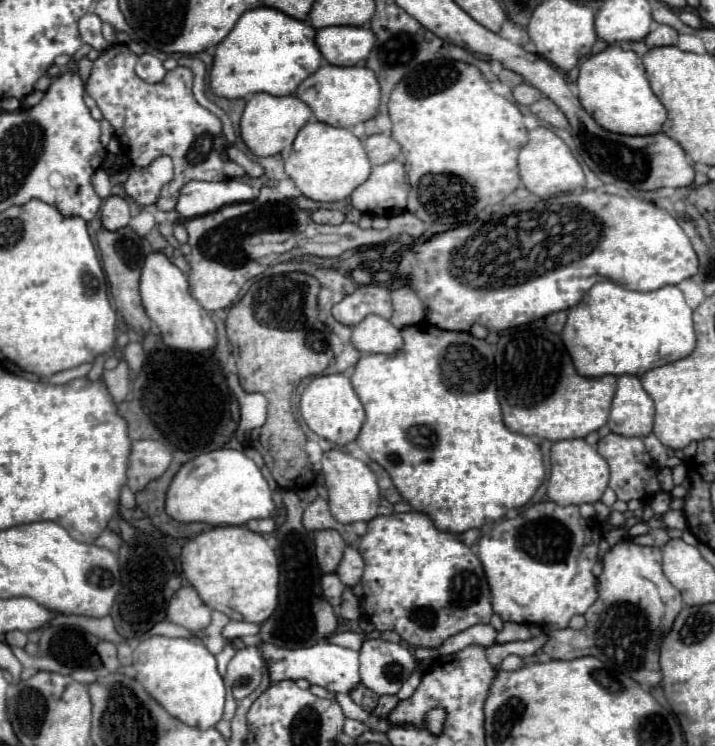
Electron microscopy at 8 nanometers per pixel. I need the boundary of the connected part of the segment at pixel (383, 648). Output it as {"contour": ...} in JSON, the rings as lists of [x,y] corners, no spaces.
{"contour":[[[381,638],[365,640],[359,656],[361,684],[379,696],[397,694],[417,666],[407,648]]]}

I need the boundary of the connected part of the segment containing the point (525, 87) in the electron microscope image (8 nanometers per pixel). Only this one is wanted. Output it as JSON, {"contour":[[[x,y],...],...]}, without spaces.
{"contour":[[[523,82],[523,84],[519,84],[519,86],[513,88],[513,98],[515,98],[519,104],[529,106],[529,104],[533,104],[533,102],[537,102],[537,100],[541,98],[541,92],[539,92],[535,86]]]}

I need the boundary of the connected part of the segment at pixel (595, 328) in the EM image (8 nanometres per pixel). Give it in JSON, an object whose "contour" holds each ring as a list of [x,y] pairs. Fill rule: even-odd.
{"contour":[[[603,280],[577,306],[569,308],[561,338],[581,376],[641,376],[651,368],[681,360],[693,352],[695,330],[691,314],[693,310],[677,286],[663,286],[653,292],[631,292],[611,280]]]}

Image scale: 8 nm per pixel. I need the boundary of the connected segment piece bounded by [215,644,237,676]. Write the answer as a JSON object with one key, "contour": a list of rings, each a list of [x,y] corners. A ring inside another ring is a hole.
{"contour":[[[225,644],[225,650],[215,656],[215,658],[217,658],[217,668],[219,668],[219,674],[221,674],[221,676],[225,674],[225,668],[227,668],[227,664],[229,664],[229,660],[233,658],[235,652],[237,652],[237,650],[235,650],[231,644]]]}

